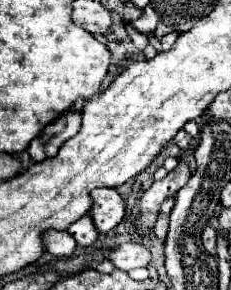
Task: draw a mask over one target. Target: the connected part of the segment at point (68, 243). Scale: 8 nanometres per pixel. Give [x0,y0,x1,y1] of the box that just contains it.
[45,230,75,258]

